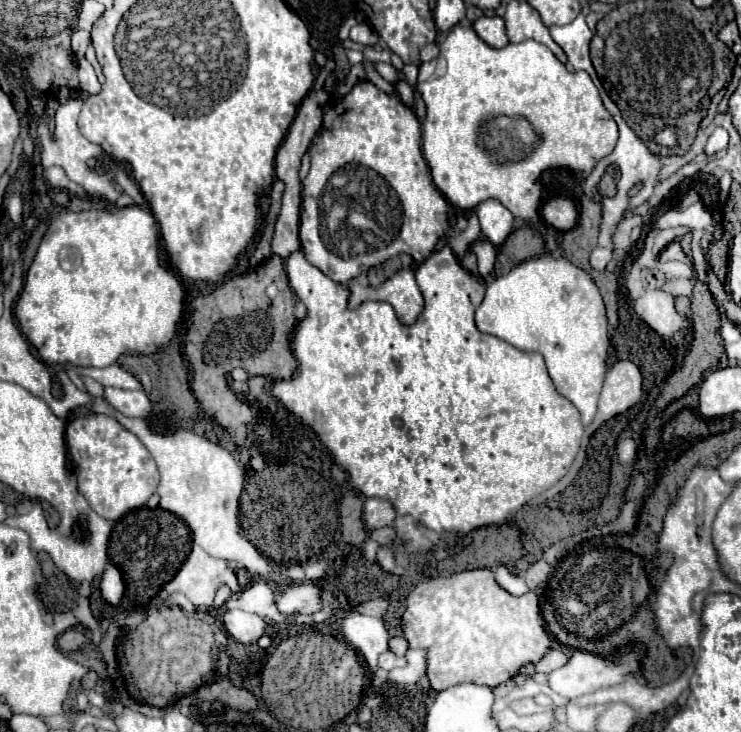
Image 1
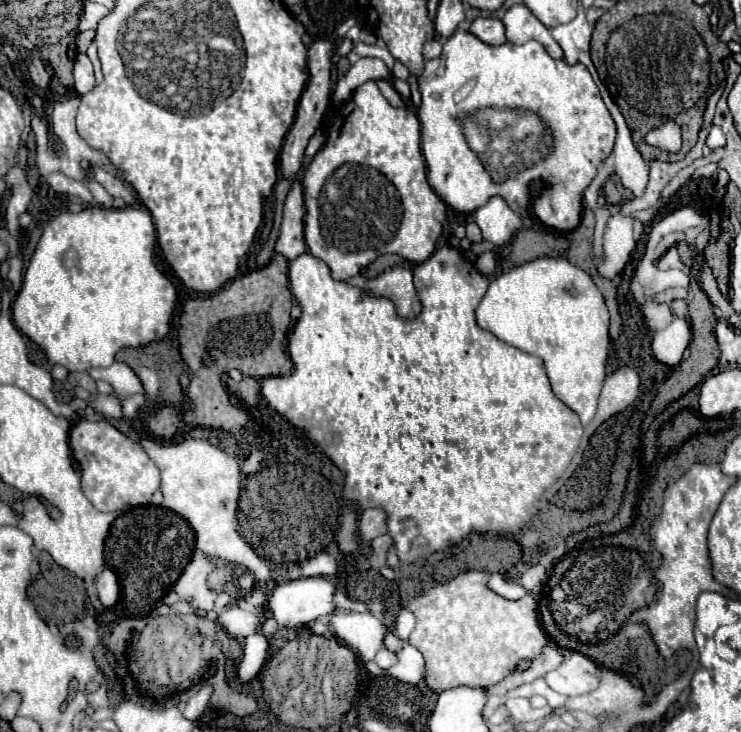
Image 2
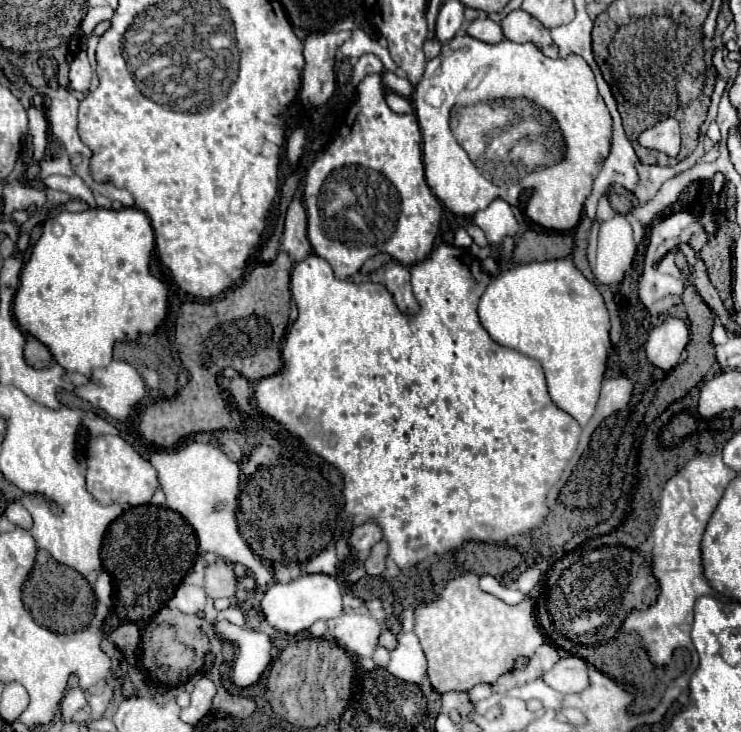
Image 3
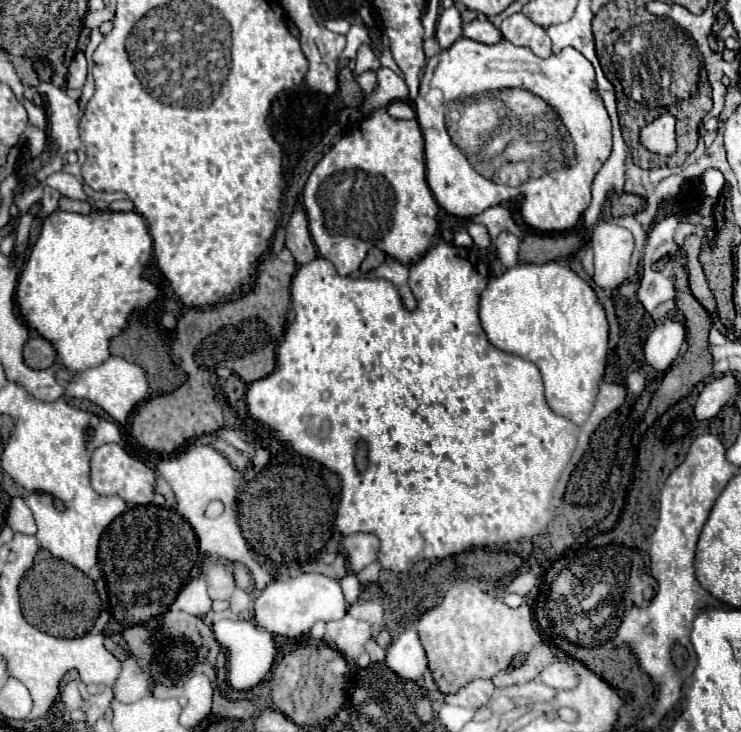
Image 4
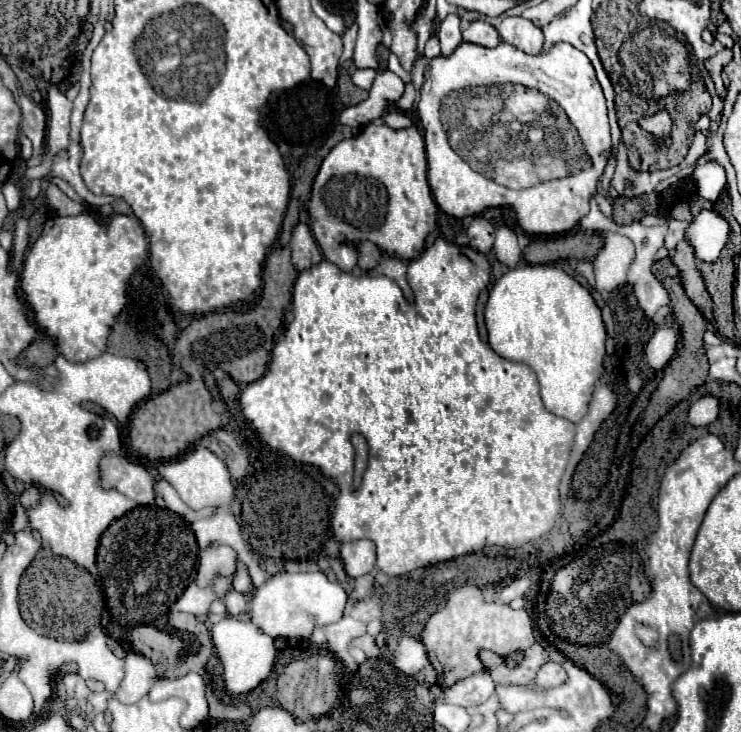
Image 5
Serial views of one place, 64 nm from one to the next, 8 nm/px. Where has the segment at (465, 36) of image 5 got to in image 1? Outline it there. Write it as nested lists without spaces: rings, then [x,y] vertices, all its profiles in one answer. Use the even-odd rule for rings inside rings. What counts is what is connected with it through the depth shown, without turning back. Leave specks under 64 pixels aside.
[[[482,16],[474,22],[474,32],[492,48],[504,48],[508,44],[506,32],[504,32],[504,20],[500,16]]]

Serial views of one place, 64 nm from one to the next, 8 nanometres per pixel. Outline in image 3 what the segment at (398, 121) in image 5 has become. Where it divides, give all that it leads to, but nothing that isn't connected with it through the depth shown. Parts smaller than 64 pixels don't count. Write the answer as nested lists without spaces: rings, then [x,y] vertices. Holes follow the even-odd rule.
[[[388,92],[388,94],[386,94],[386,102],[388,102],[390,110],[396,112],[396,114],[412,114],[412,112],[414,112],[412,104],[410,104],[406,98],[402,98],[402,96],[394,94],[394,92]]]

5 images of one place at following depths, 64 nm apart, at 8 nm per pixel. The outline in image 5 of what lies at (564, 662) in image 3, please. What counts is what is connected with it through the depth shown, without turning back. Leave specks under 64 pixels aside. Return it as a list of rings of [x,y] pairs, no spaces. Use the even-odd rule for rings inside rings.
[[[546,662],[538,672],[536,672],[536,678],[534,682],[542,688],[556,688],[556,686],[562,686],[566,682],[566,672],[560,664],[556,662]]]

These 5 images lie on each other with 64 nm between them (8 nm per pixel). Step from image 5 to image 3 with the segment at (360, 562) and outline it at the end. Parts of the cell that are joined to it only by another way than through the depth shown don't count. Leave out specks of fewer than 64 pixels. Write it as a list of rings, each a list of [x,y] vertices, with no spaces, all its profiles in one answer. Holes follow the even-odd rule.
[[[364,524],[360,528],[354,528],[348,536],[348,546],[352,548],[352,552],[356,554],[358,562],[364,562],[370,554],[370,548],[382,540],[382,532],[380,528],[376,528],[376,524]]]

